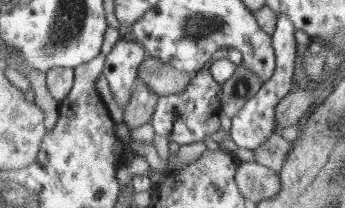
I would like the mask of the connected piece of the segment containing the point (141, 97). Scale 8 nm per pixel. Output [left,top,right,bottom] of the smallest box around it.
[115,83,160,143]

